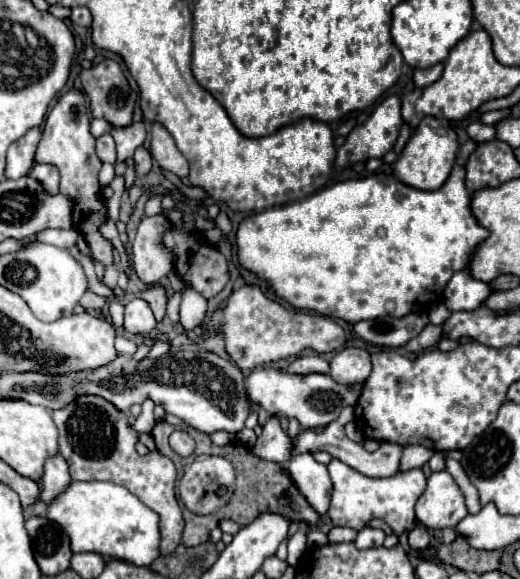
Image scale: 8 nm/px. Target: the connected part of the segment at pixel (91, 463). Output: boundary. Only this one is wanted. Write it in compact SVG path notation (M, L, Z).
M83 394L69 402L63 410L53 410L53 422L59 430L59 452L69 462L73 480L109 480L129 488L145 506L159 514L161 556L173 554L181 542L183 516L175 498L175 466L171 458L155 452L139 456L135 444L139 434L129 426L127 414L111 406L105 398Z

